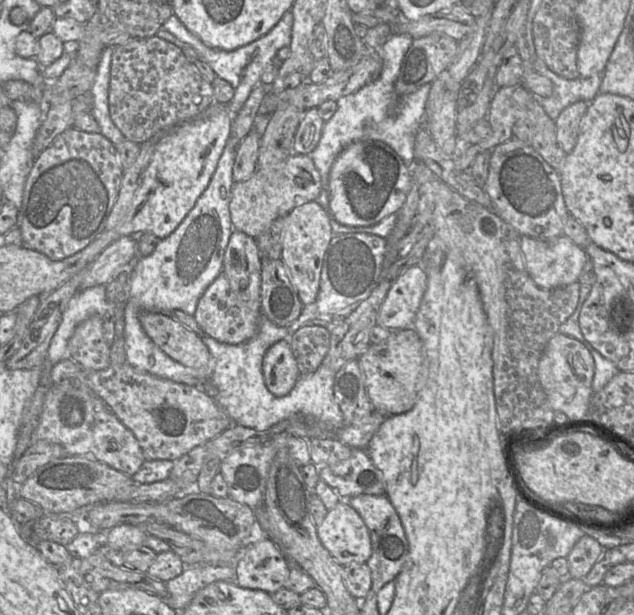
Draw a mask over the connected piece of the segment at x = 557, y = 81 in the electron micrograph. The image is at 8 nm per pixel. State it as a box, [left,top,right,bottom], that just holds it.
[531,58,602,123]

